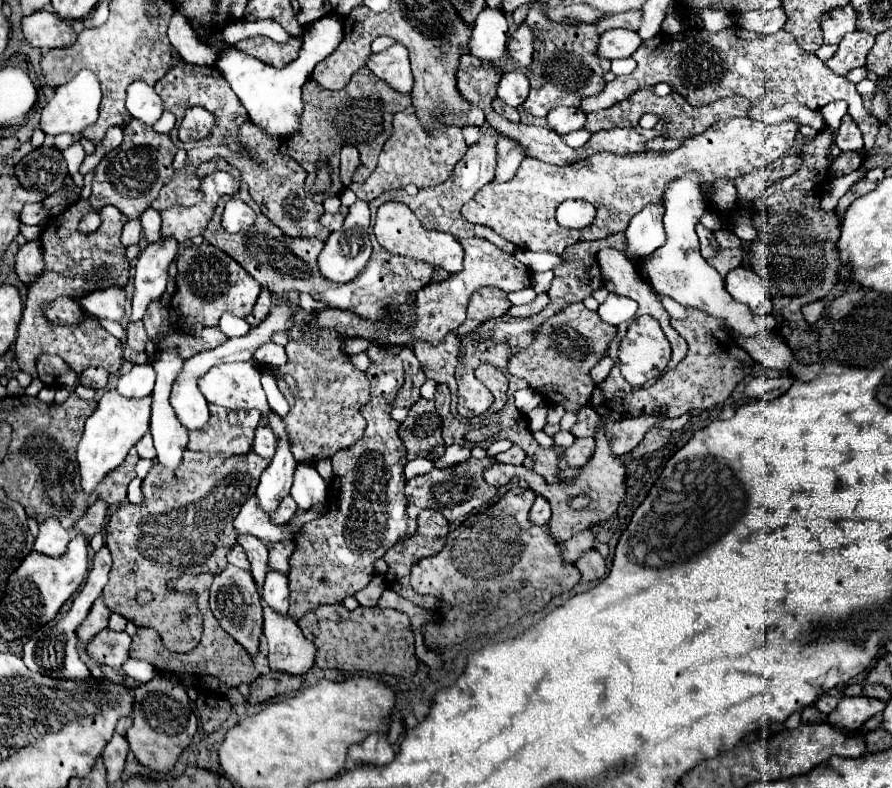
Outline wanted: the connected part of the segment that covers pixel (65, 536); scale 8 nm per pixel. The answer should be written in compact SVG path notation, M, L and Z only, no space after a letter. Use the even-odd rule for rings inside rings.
M45 519L39 523L39 535L35 539L35 551L49 555L49 557L59 557L65 553L67 543L71 541L71 535L67 529L61 527L59 519Z

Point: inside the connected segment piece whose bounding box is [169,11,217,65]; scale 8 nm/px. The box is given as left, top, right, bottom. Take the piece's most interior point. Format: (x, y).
(194, 49)

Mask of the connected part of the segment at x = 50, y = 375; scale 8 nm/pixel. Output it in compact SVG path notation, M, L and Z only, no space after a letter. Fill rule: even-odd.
M41 355L37 359L37 377L45 387L73 387L77 385L77 373L67 373L67 363L57 355Z

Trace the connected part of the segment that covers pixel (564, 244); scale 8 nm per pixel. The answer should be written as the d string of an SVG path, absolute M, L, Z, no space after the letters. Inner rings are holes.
M739 117L719 121L705 133L687 139L687 143L675 151L645 151L637 155L597 153L569 167L549 165L535 157L527 157L523 159L523 165L513 179L505 183L487 183L463 207L463 219L497 231L501 237L509 239L521 249L561 255L573 241L593 241L603 239L615 231L625 231L635 213L639 213L647 203L661 201L663 189L669 181L691 169L697 169L701 173L701 181L711 185L717 177L735 179L757 167L769 165L793 147L797 129L799 123L795 119L767 125L749 117ZM571 197L589 201L597 209L595 221L587 229L573 231L557 223L557 207Z

